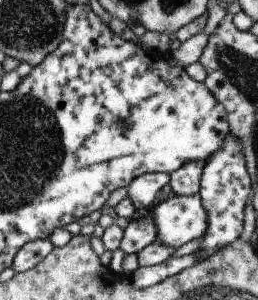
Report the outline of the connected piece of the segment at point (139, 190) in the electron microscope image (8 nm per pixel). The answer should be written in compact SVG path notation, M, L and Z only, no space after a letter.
M145 173L137 177L128 186L128 196L135 203L139 214L157 200L157 194L170 184L172 175L169 173Z

